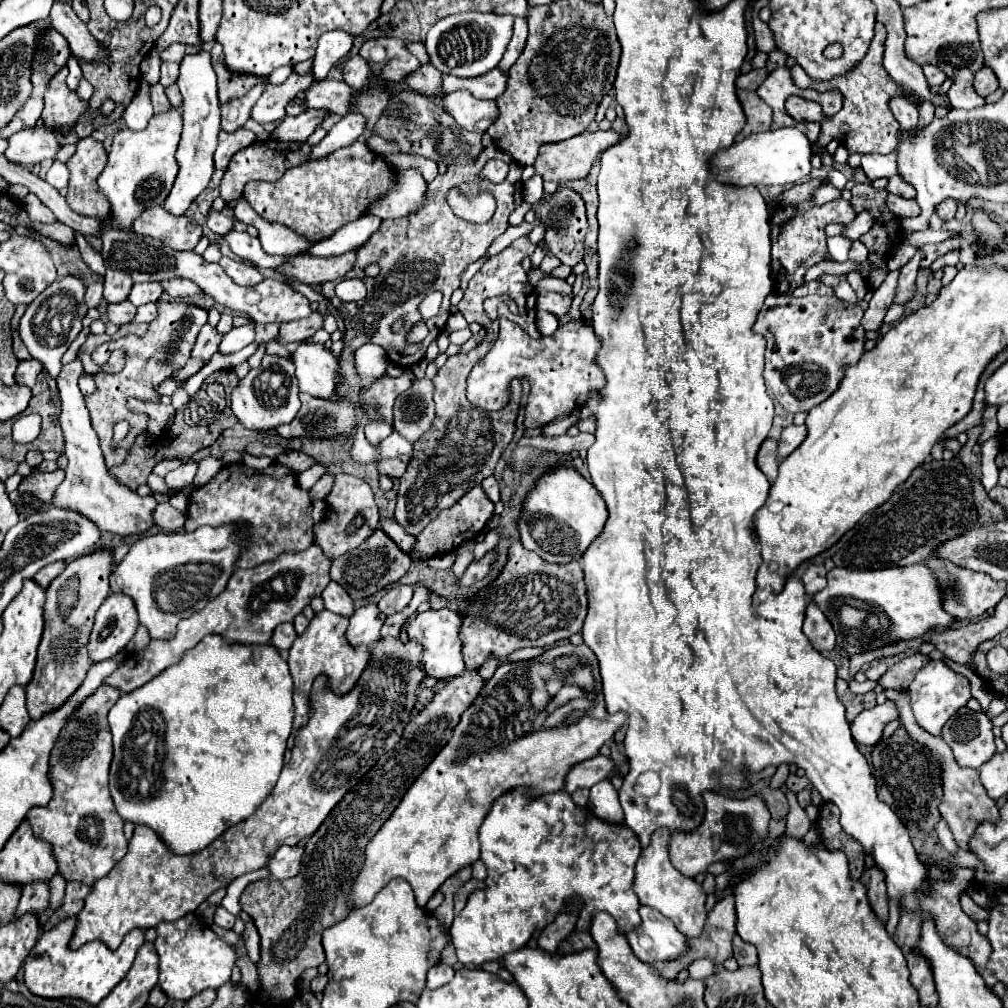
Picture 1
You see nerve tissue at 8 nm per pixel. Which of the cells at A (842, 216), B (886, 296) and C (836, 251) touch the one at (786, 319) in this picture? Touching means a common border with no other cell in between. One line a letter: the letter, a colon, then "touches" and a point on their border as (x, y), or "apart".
A: touches (782, 294)
B: touches (861, 320)
C: apart

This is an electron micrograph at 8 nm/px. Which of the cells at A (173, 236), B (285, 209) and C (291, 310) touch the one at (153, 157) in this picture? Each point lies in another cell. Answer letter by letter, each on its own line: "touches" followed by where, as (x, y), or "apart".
A: touches (142, 213)
B: apart
C: touches (115, 229)

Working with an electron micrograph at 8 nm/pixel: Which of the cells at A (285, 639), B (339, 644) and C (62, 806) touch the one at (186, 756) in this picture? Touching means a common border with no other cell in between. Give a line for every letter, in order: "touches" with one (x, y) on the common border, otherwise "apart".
A: touches (273, 646)
B: touches (293, 693)
C: touches (112, 759)

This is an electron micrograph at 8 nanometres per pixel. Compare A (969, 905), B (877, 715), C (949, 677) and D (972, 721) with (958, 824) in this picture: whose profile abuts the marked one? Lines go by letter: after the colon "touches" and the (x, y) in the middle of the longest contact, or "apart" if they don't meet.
A: apart
B: touches (896, 706)
C: touches (915, 720)
D: touches (954, 755)

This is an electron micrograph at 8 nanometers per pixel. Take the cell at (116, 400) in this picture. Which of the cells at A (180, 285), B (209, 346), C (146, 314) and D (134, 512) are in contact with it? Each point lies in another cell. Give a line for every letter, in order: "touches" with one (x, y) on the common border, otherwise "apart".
A: touches (181, 299)
B: touches (196, 337)
C: touches (156, 314)
D: touches (96, 432)

